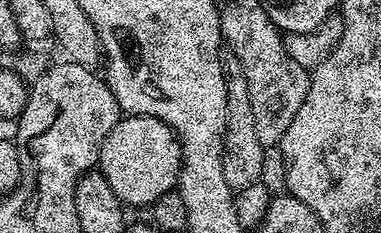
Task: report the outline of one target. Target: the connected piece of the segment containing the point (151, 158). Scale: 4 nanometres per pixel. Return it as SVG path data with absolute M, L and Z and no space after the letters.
M125 115L101 142L99 169L122 204L148 208L163 193L176 188L181 175L181 141L168 125L155 117Z

